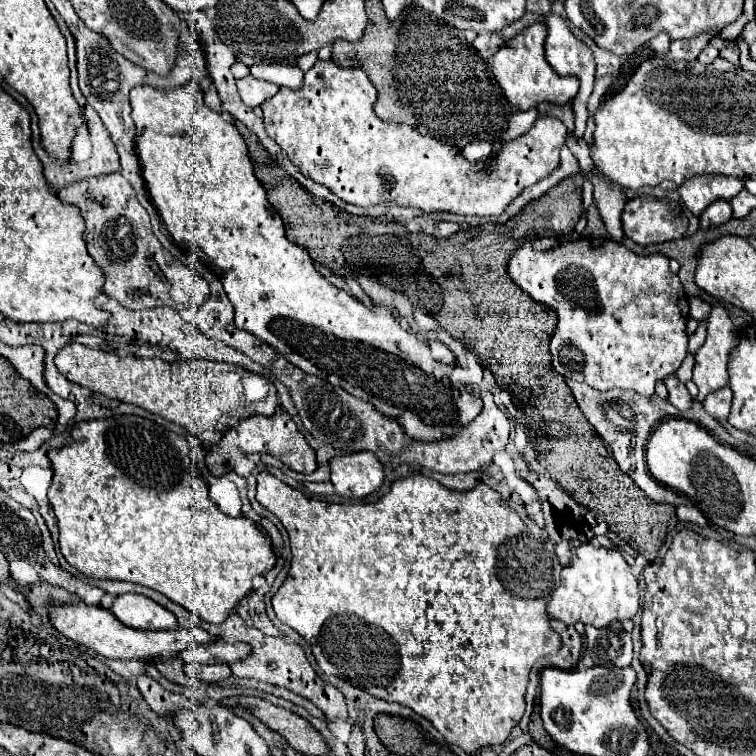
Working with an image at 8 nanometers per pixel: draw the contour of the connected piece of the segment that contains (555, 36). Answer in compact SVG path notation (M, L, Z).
M543 13L543 15L533 15L533 21L545 23L547 25L547 39L545 39L545 59L549 61L549 65L559 73L559 75L573 75L581 81L581 89L577 93L577 97L573 99L573 113L575 113L575 131L571 133L573 137L581 137L585 133L585 121L589 117L587 113L587 101L589 95L593 91L593 81L595 81L595 59L593 59L593 51L579 41L567 27L565 19L555 15L555 13Z

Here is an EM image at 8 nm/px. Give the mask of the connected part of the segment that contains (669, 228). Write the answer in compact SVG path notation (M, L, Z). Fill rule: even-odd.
M649 195L629 199L621 219L625 237L643 247L681 239L689 225L683 205L679 205L677 213L677 201L657 199Z

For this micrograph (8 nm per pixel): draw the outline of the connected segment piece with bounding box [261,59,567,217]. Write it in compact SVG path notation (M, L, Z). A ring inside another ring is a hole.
M317 59L317 63L305 73L299 89L293 91L279 87L279 93L261 105L265 131L283 151L287 151L291 163L305 177L327 187L333 195L351 205L399 205L417 207L425 213L447 211L477 217L499 217L523 189L547 177L559 165L559 149L567 139L567 129L559 119L539 117L525 135L507 141L497 155L471 163L453 145L439 143L435 137L421 135L407 125L381 121L373 111L375 97L377 91L361 69L343 69L333 61Z

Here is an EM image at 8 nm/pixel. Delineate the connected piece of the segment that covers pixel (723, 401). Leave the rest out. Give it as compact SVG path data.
M727 385L727 387L707 395L705 401L703 401L703 409L717 419L727 419L729 411L731 411L731 399L733 399L733 391Z

